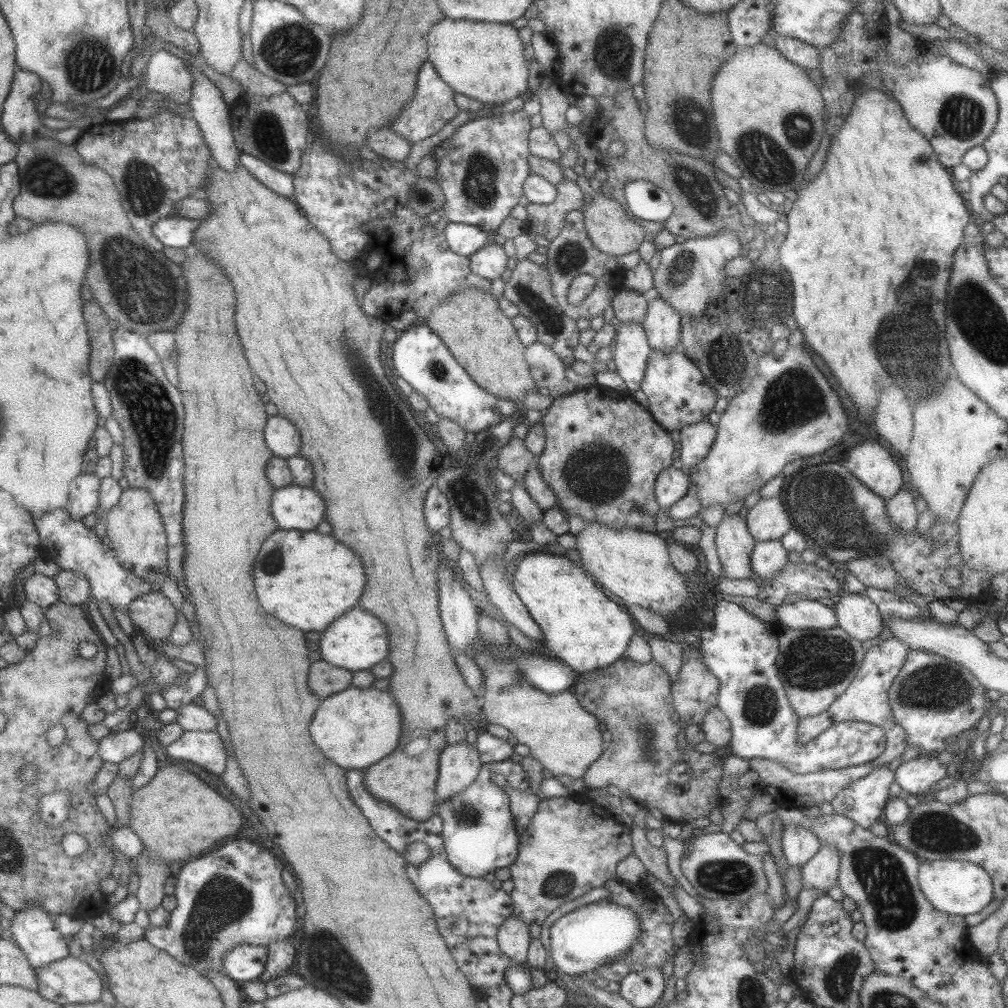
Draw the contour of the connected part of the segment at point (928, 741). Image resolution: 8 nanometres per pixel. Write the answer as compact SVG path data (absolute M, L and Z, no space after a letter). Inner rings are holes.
M910 651L888 689L888 698L894 721L906 731L907 746L938 754L956 750L960 735L978 726L988 712L986 692L965 666L933 653Z

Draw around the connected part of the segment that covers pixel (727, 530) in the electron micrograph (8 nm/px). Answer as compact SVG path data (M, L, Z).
M724 514L717 527L715 545L725 578L751 579L752 551L757 541L748 530L745 518L737 514Z

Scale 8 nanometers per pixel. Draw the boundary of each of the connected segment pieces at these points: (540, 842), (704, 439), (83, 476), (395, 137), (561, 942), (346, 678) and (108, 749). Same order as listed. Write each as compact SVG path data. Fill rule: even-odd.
M572 796L542 799L539 802L538 810L536 811L536 814L534 814L531 823L520 836L518 856L516 857L514 864L509 867L508 871L510 872L511 879L514 882L514 889L510 892L511 899L513 900L513 916L518 919L522 919L529 925L533 923L542 925L544 920L548 918L548 915L551 912L554 912L554 910L556 910L559 906L562 906L565 902L570 902L570 900L574 900L575 898L578 898L578 896L582 896L583 894L586 894L586 892L590 892L592 888L603 886L608 879L616 877L618 862L624 860L624 858L630 856L630 854L633 854L633 840L629 835L629 830L631 829L630 825L623 822L620 823L620 821L616 821L614 817L612 809L607 807L604 803L592 802L582 804L582 802L576 802L576 800L572 799Z
M708 420L685 426L681 430L677 456L685 471L699 463L707 455L716 435L717 427Z
M80 473L69 482L65 508L72 518L81 520L98 510L100 483L101 478L95 473Z
M390 128L370 130L366 144L379 156L400 162L408 158L413 145Z
M605 899L582 905L554 921L550 927L554 968L570 976L595 971L625 953L637 941L640 931L639 918L627 906Z
M322 659L311 663L307 685L318 698L325 699L350 687L352 677L353 671L338 668Z
M132 727L112 732L99 740L99 755L106 762L118 763L140 752L143 754L144 737L139 729Z

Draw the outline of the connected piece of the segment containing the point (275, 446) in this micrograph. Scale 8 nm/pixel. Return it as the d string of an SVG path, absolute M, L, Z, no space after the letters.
M282 416L268 418L264 436L266 436L266 444L274 456L287 459L299 454L301 434L298 432L298 428L294 428L294 424L288 422L286 418L282 418Z

